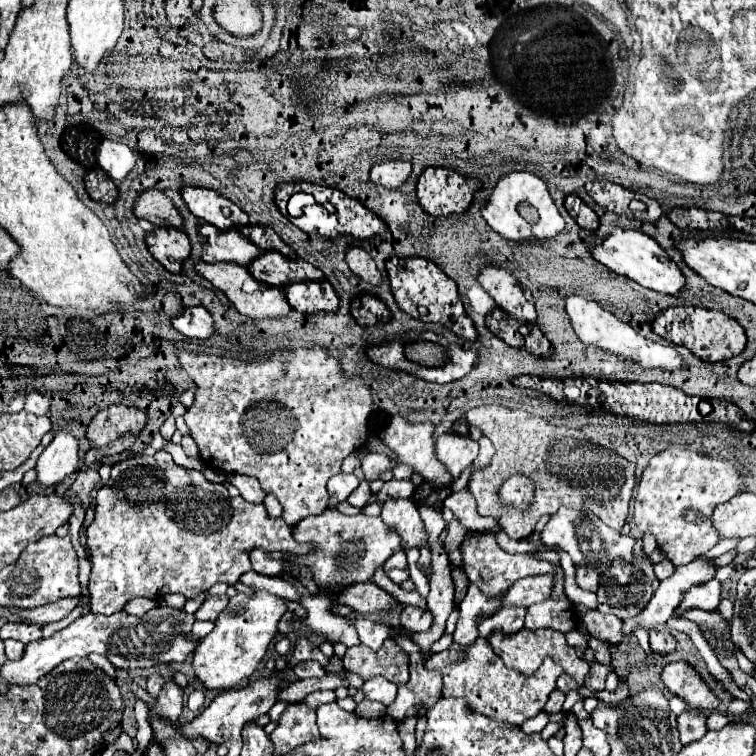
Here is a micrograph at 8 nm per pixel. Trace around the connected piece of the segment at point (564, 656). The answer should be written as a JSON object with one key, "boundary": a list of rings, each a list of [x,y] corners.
{"boundary":[[[522,629],[522,631],[514,633],[514,635],[496,633],[496,635],[492,635],[488,641],[490,641],[490,647],[494,649],[494,653],[504,661],[504,665],[506,665],[508,669],[520,671],[522,675],[530,675],[530,669],[538,669],[540,663],[542,663],[546,657],[550,657],[552,661],[560,663],[562,669],[564,669],[564,673],[568,673],[578,685],[584,685],[584,679],[586,679],[586,675],[588,675],[588,671],[590,671],[590,665],[576,655],[576,649],[572,649],[572,647],[566,643],[566,639],[564,639],[564,635],[562,635],[560,631],[552,631],[552,629],[528,631],[528,629]]]}

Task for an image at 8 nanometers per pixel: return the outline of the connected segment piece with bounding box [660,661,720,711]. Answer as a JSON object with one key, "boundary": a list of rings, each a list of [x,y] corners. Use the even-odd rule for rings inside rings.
{"boundary":[[[686,661],[668,663],[662,669],[660,677],[662,677],[666,689],[672,695],[686,701],[688,707],[692,707],[692,709],[710,709],[710,711],[714,711],[720,703],[712,695],[712,691],[708,689],[708,685],[700,679],[700,675]]]}

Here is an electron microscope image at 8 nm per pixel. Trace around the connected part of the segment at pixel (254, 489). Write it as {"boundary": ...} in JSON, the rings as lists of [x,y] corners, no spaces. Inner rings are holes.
{"boundary":[[[228,475],[226,481],[228,481],[230,485],[234,485],[246,501],[262,503],[264,497],[266,497],[266,493],[264,493],[262,487],[258,485],[258,481],[252,479],[252,477],[246,477],[246,475]]]}

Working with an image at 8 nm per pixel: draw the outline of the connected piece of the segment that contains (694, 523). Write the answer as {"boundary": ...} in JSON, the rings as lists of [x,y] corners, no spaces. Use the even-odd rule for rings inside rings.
{"boundary":[[[670,445],[668,449],[656,453],[642,473],[642,479],[638,483],[638,495],[634,501],[634,523],[642,533],[652,533],[656,537],[658,547],[668,553],[668,559],[674,565],[684,565],[694,561],[698,555],[706,553],[718,543],[718,535],[716,529],[712,527],[710,515],[718,503],[728,501],[738,493],[740,493],[740,475],[732,461],[708,457],[698,451],[692,451],[690,447]]]}

